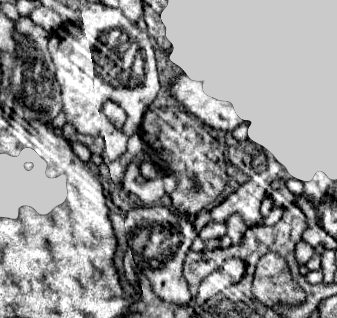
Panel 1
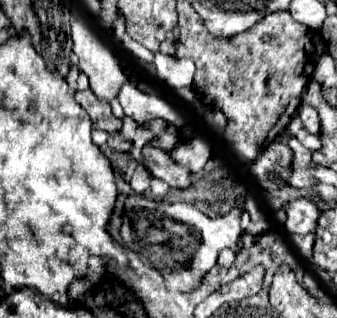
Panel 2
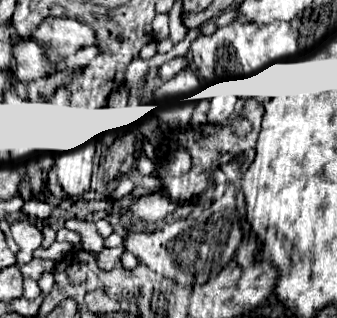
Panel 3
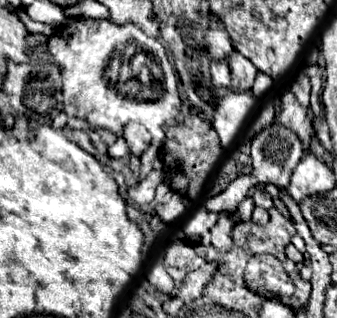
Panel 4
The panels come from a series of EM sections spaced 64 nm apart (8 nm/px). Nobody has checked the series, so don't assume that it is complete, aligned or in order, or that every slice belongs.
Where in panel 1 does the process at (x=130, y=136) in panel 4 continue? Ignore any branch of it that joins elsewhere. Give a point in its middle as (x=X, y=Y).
(x=117, y=117)

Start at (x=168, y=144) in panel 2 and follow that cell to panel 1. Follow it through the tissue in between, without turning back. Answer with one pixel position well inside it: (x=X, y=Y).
(x=114, y=141)

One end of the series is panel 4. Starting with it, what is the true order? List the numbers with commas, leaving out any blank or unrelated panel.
4, 1, 2, 3

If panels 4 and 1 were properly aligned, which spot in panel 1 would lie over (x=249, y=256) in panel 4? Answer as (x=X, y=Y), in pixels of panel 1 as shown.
(x=262, y=255)

